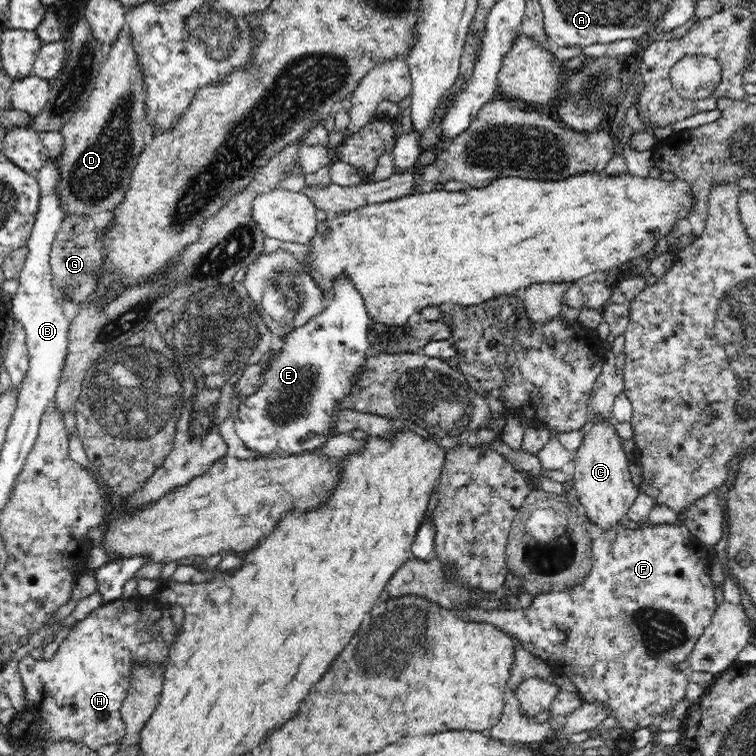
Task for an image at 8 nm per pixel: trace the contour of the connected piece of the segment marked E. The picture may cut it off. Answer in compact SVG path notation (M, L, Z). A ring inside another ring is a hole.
M338 273L337 276L334 276L329 290L331 290L332 298L326 301L324 310L319 315L316 315L315 318L312 318L308 324L304 324L304 326L292 331L284 340L282 340L282 342L284 342L282 348L271 354L271 361L263 372L262 384L254 394L247 396L243 402L239 404L238 410L236 410L234 416L232 416L233 430L236 431L236 435L238 435L240 440L244 442L246 448L258 452L262 457L287 457L290 455L297 455L298 453L308 451L309 449L326 446L326 442L328 442L329 438L334 435L330 430L336 426L336 410L343 409L340 407L340 403L338 403L337 400L341 399L349 392L353 377L360 372L360 368L364 366L364 362L366 362L366 358L370 353L368 348L370 348L370 334L373 328L372 320L370 319L366 305L364 305L362 296L356 292L356 288L354 288L354 284L352 284L347 273Z

